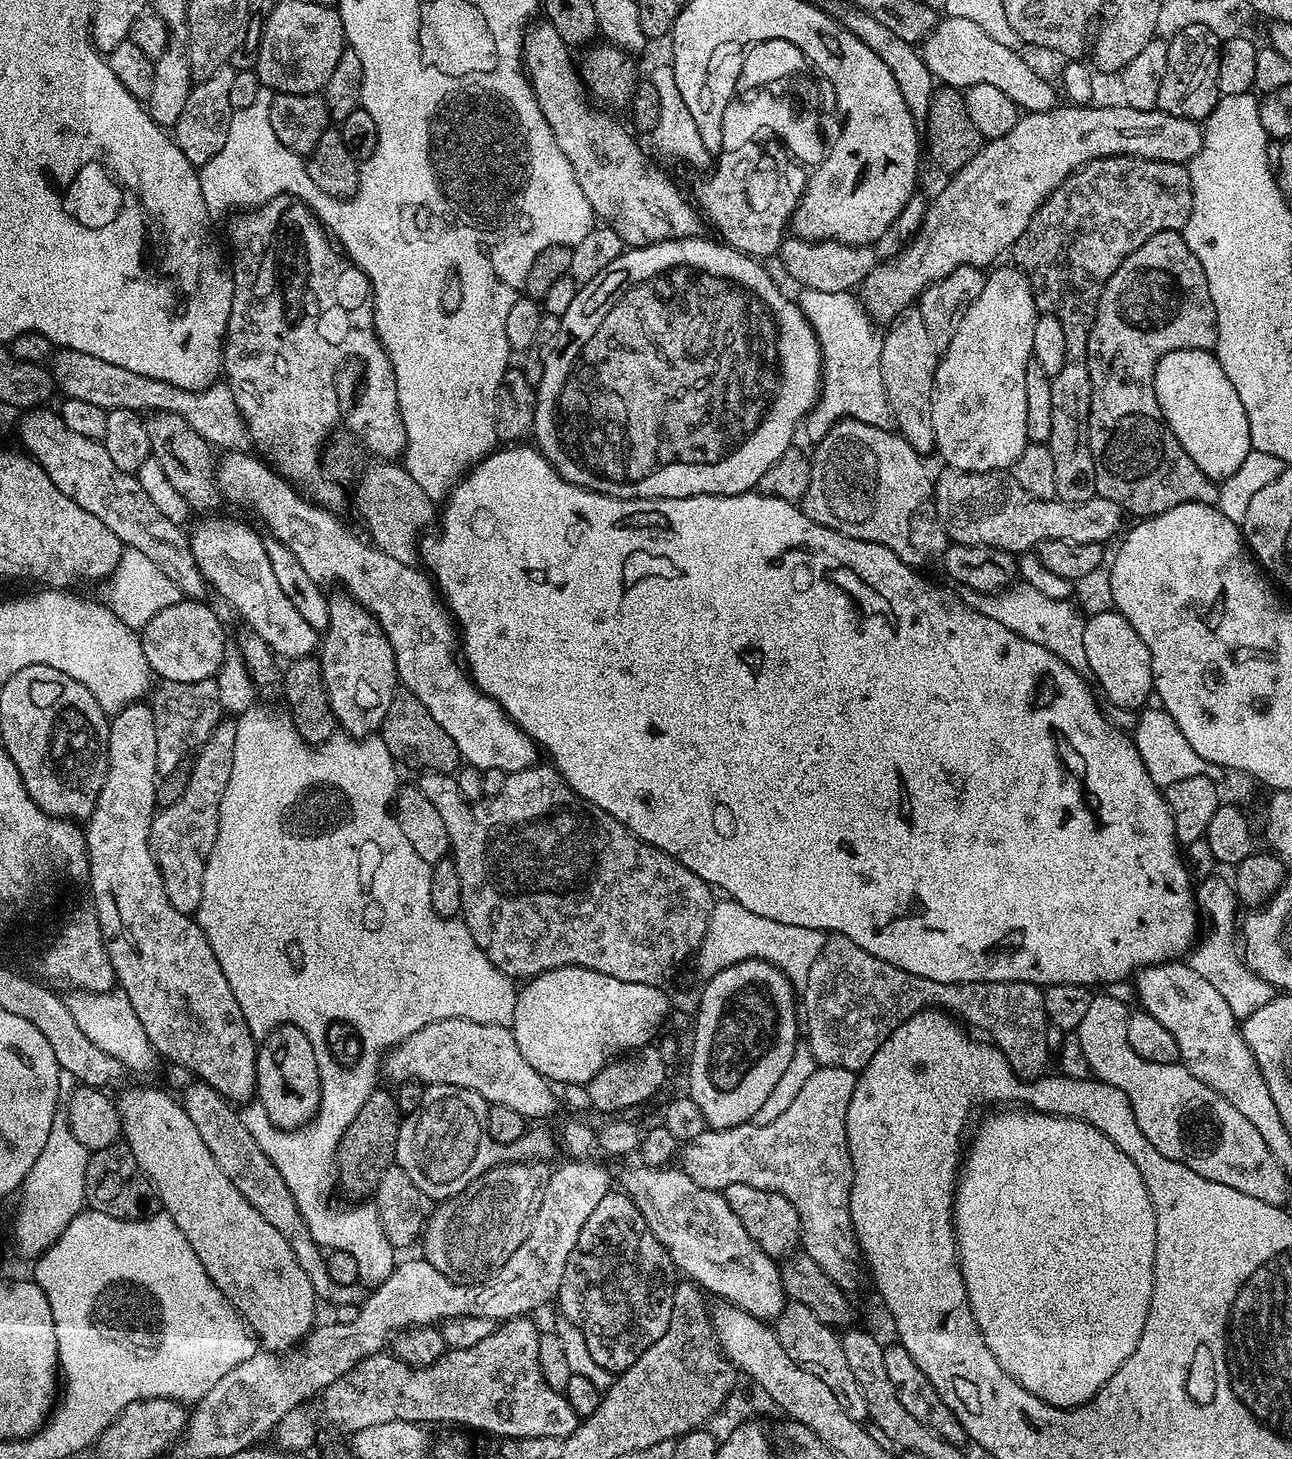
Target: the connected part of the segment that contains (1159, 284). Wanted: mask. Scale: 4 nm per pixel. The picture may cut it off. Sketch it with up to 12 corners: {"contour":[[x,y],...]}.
{"contour":[[1179,231],[1110,278],[1090,333],[1099,499],[1215,505],[1156,367],[1220,338]]}

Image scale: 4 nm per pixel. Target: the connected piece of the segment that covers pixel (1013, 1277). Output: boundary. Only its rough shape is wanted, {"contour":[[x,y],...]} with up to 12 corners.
{"contour":[[996,1110],[954,1201],[998,1366],[1082,1408],[1145,1339],[1141,1165]]}

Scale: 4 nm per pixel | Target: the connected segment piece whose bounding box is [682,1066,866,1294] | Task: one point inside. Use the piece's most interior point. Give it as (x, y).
(803, 1154)

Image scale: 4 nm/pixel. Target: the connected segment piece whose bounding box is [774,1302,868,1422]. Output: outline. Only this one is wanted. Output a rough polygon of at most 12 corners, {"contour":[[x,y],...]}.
{"contour":[[785,1303],[778,1342],[822,1378],[846,1414],[868,1420],[866,1398],[835,1327]]}

